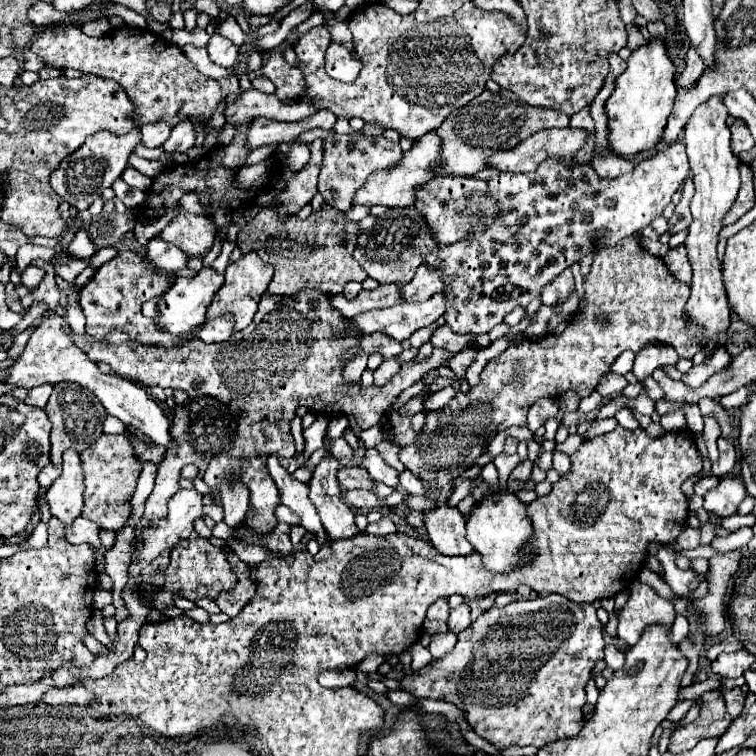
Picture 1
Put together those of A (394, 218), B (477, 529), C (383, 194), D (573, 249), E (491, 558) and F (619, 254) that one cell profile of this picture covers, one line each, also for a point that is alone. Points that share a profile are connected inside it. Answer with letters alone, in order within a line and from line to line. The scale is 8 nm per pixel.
A
B E
C
D
F

